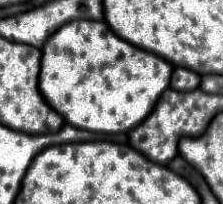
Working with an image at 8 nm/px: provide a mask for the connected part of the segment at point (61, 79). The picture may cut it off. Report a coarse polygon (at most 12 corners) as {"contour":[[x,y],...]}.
{"contour":[[72,20],[42,46],[40,94],[64,122],[118,134],[172,64]]}

